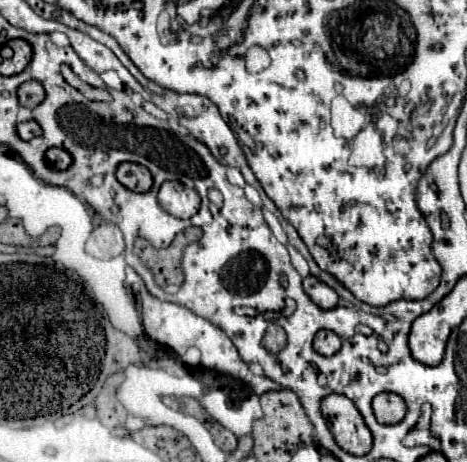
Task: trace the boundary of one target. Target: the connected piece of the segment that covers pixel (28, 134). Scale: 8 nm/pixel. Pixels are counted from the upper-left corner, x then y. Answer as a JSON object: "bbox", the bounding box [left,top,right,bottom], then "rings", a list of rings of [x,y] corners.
{"bbox":[17,121,41,141],"rings":[[[25,121],[25,123],[17,123],[17,135],[23,141],[31,141],[33,137],[41,135],[41,127],[35,121]]]}

